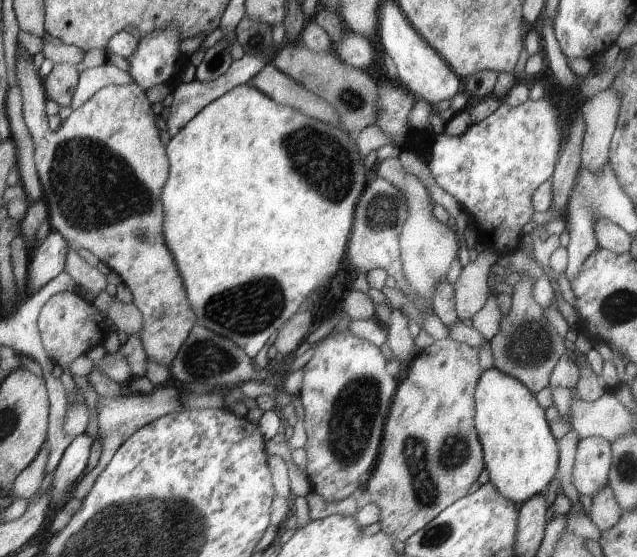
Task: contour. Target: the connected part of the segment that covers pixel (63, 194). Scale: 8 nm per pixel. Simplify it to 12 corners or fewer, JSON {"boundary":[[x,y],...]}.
{"boundary":[[16,67],[52,229],[108,263],[171,365],[199,317],[164,238],[171,161],[136,82],[54,131]]}

